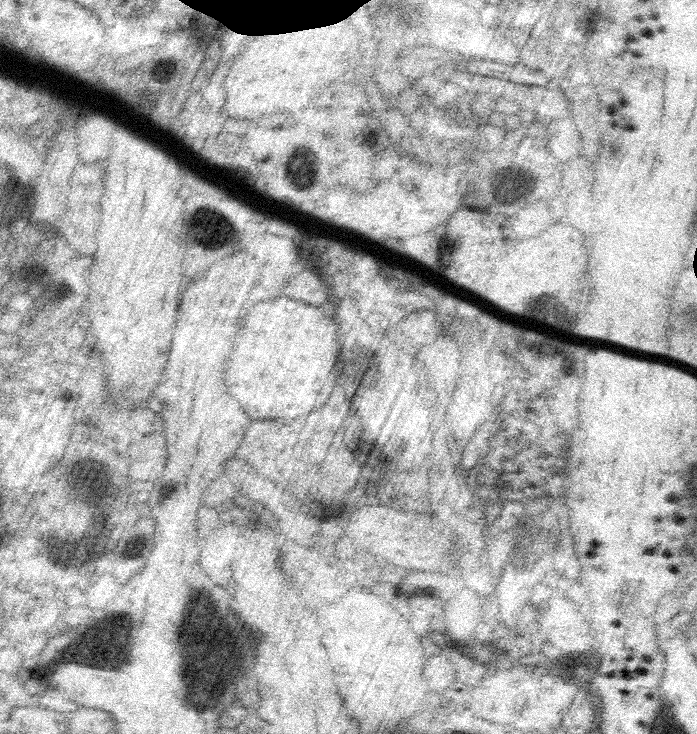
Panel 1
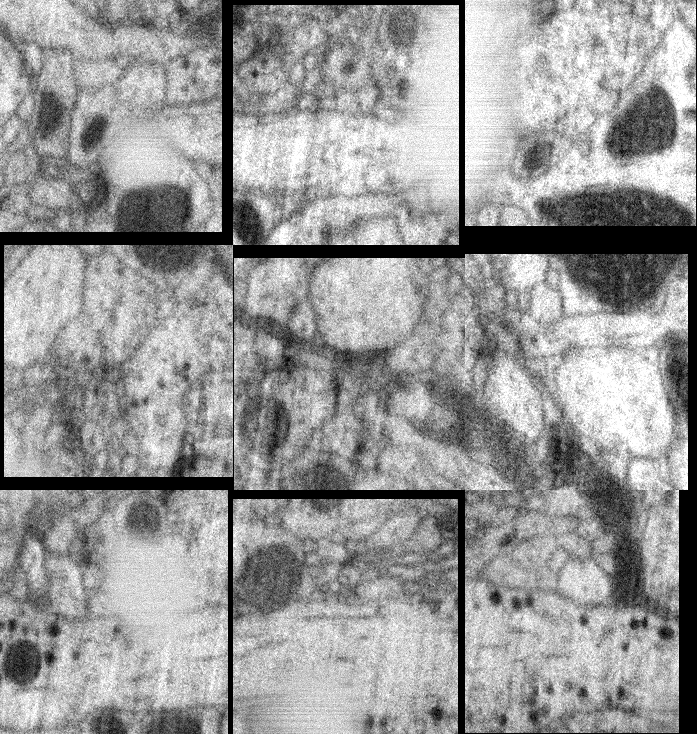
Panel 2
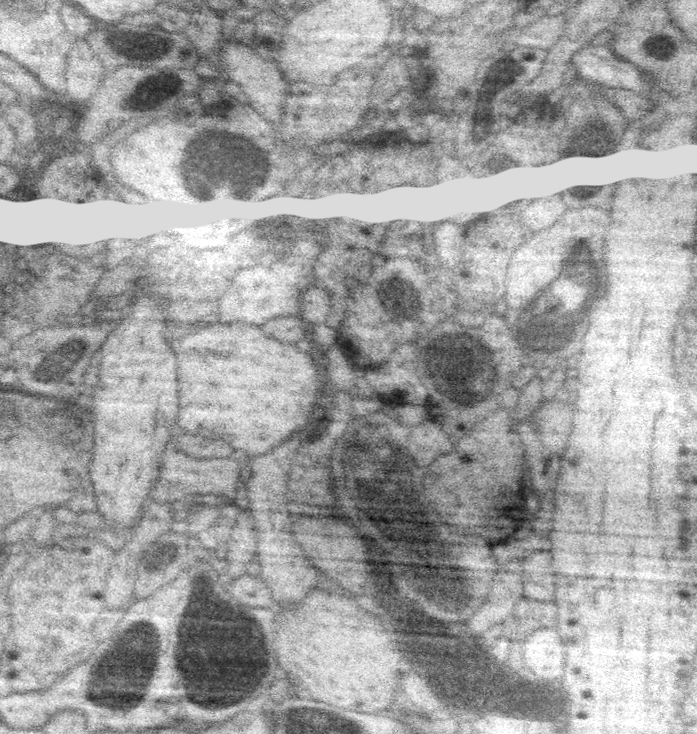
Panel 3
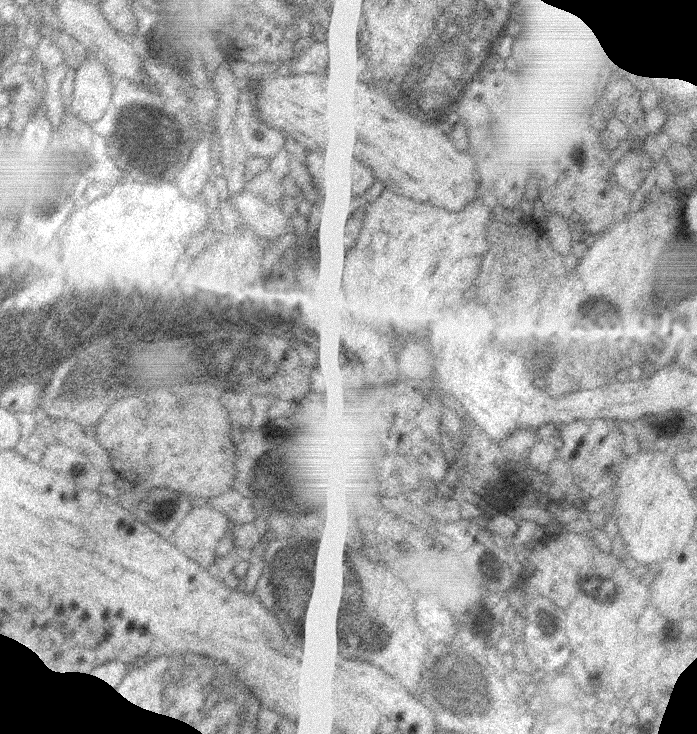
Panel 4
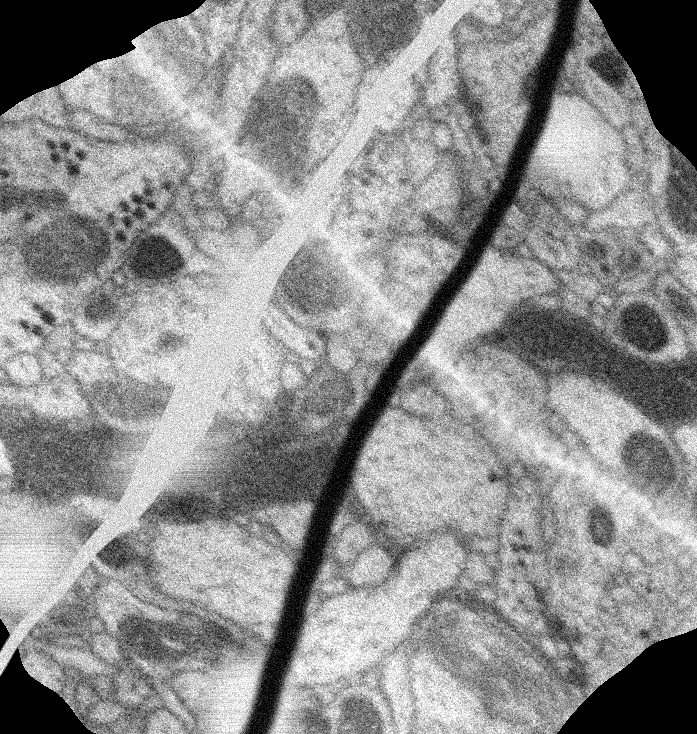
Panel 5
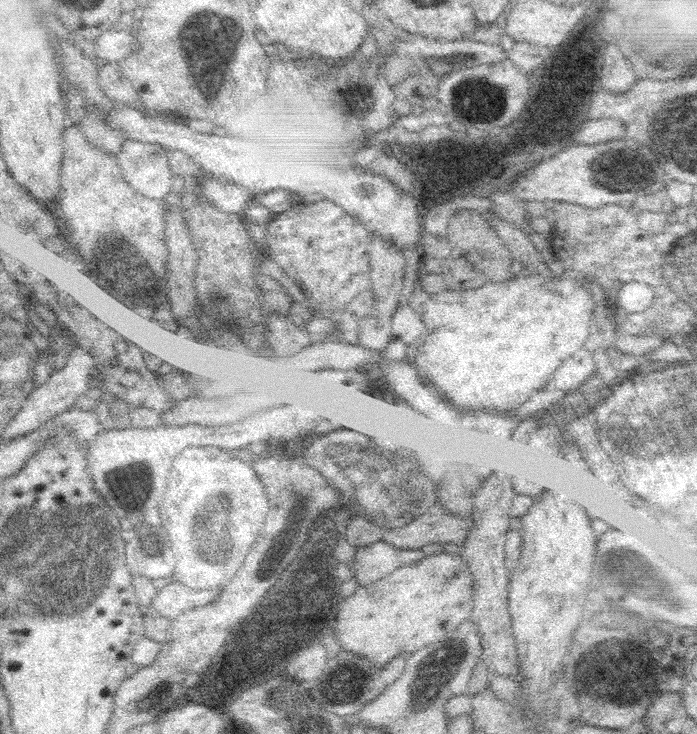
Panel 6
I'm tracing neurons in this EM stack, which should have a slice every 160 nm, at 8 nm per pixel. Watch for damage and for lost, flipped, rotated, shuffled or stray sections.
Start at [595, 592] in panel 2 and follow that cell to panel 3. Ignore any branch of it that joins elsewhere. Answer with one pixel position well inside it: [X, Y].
[543, 653]

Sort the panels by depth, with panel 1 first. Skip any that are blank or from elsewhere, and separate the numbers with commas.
1, 2, 3, 4, 5, 6

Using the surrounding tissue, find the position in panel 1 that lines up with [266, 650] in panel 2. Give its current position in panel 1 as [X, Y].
[618, 323]

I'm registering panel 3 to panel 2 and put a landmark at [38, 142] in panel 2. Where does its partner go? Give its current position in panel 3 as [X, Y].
[151, 35]

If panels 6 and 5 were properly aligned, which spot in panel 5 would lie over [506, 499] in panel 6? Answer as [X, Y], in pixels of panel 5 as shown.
[343, 572]

